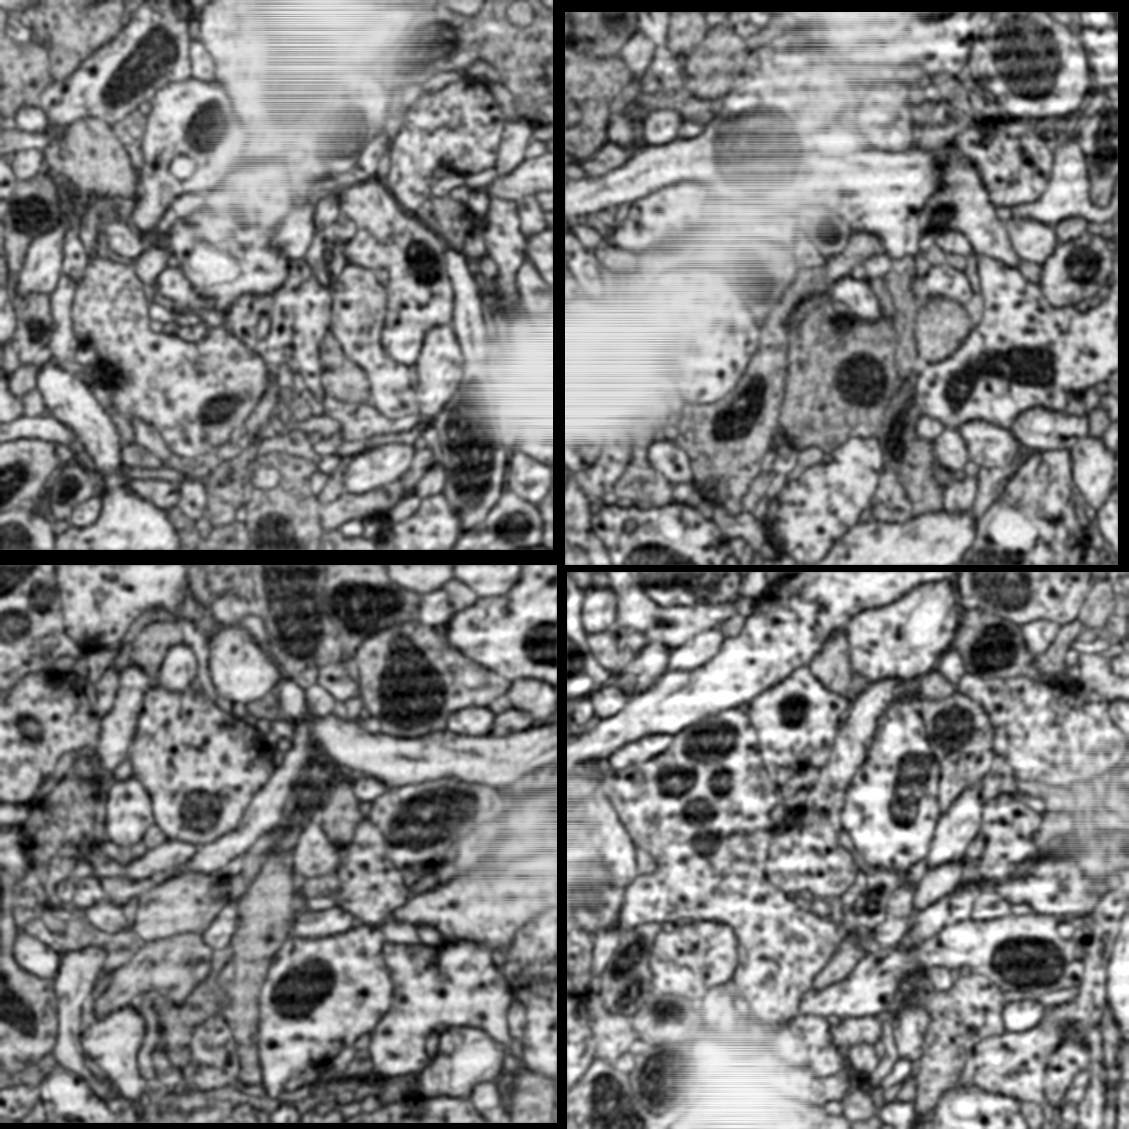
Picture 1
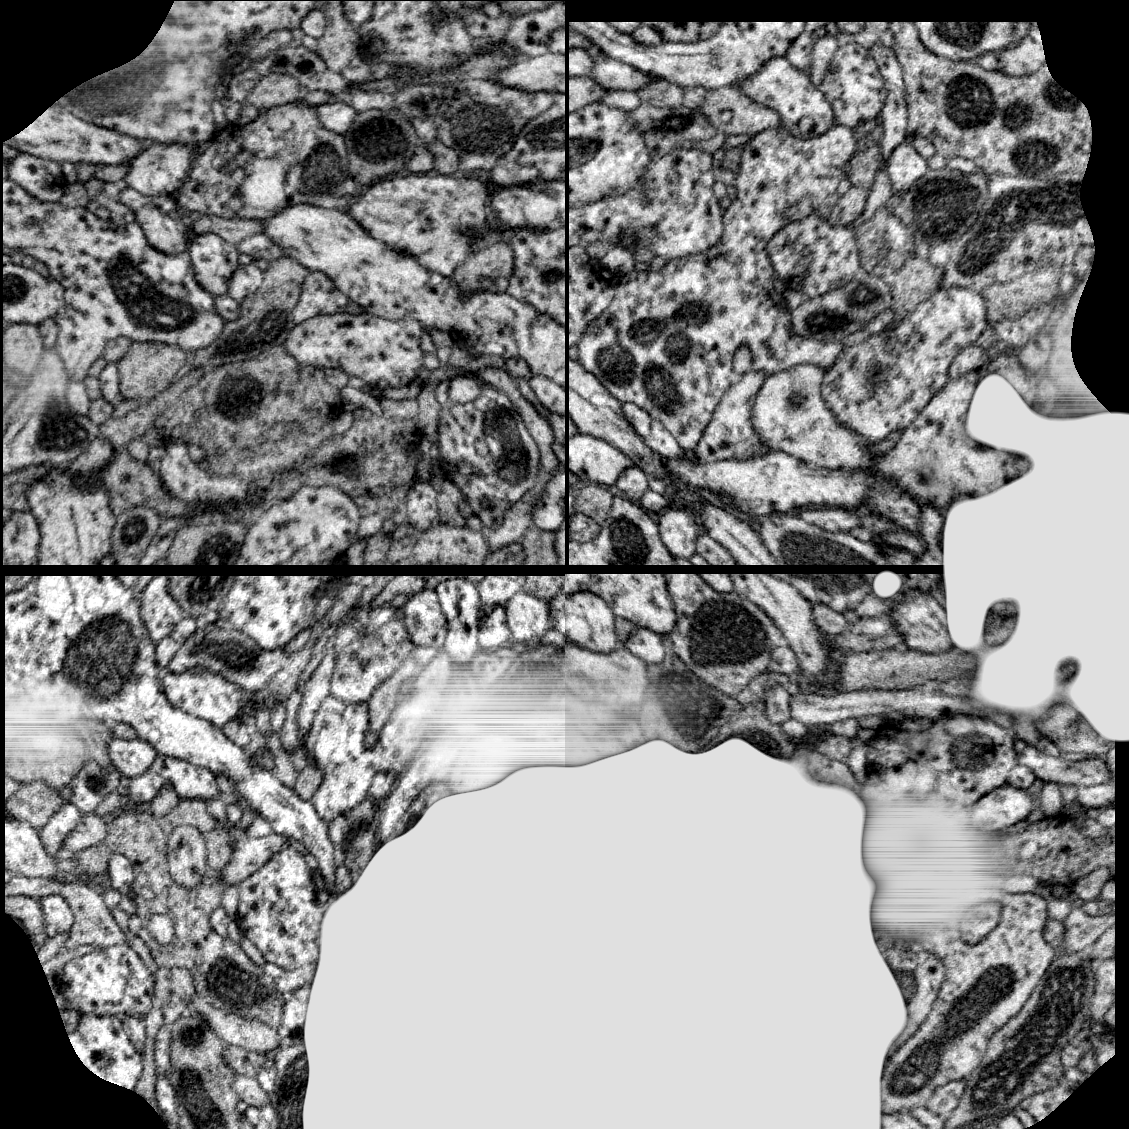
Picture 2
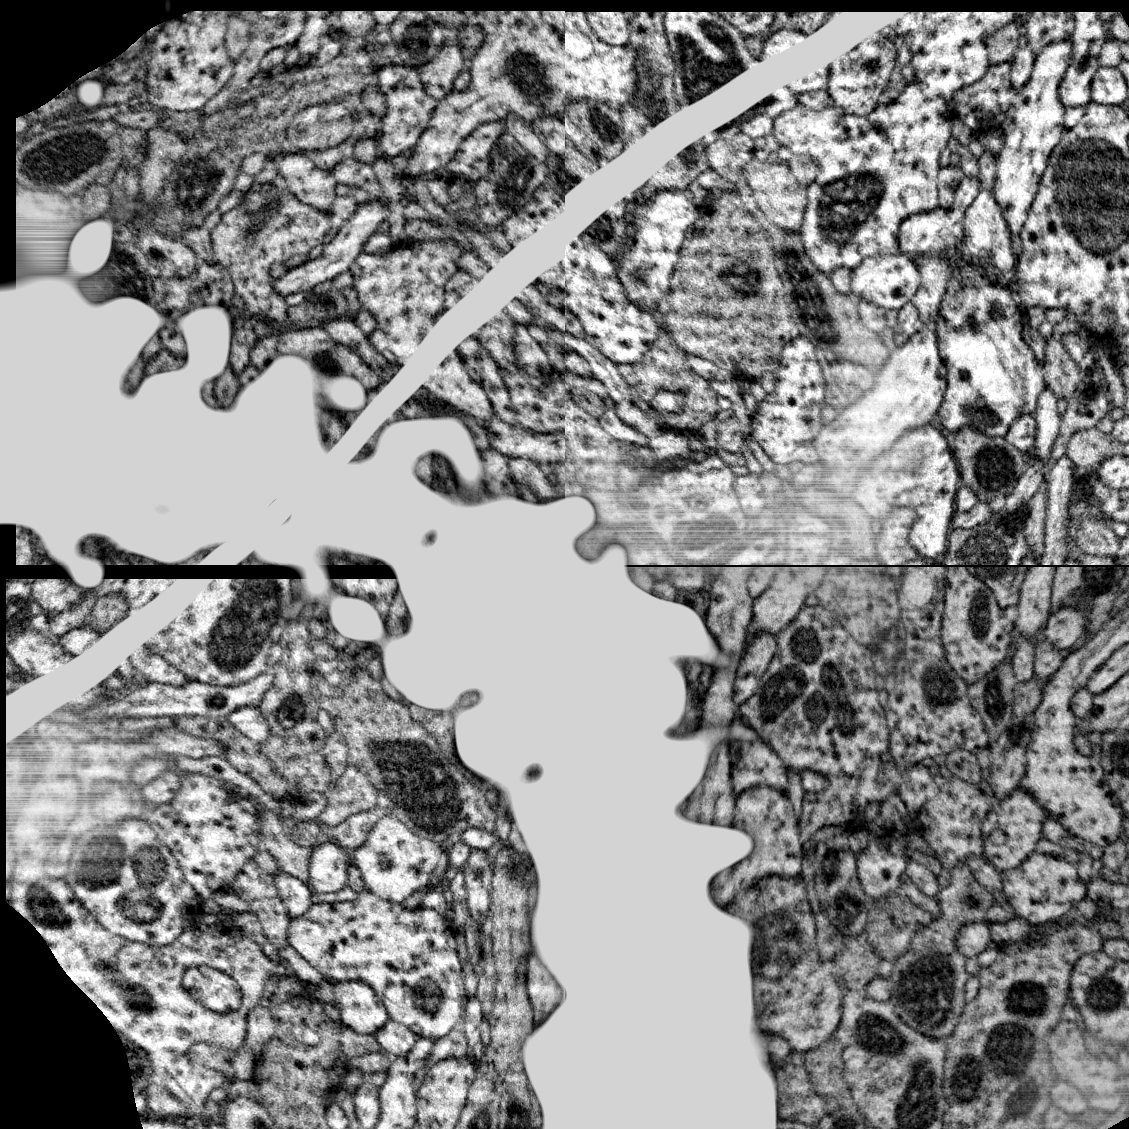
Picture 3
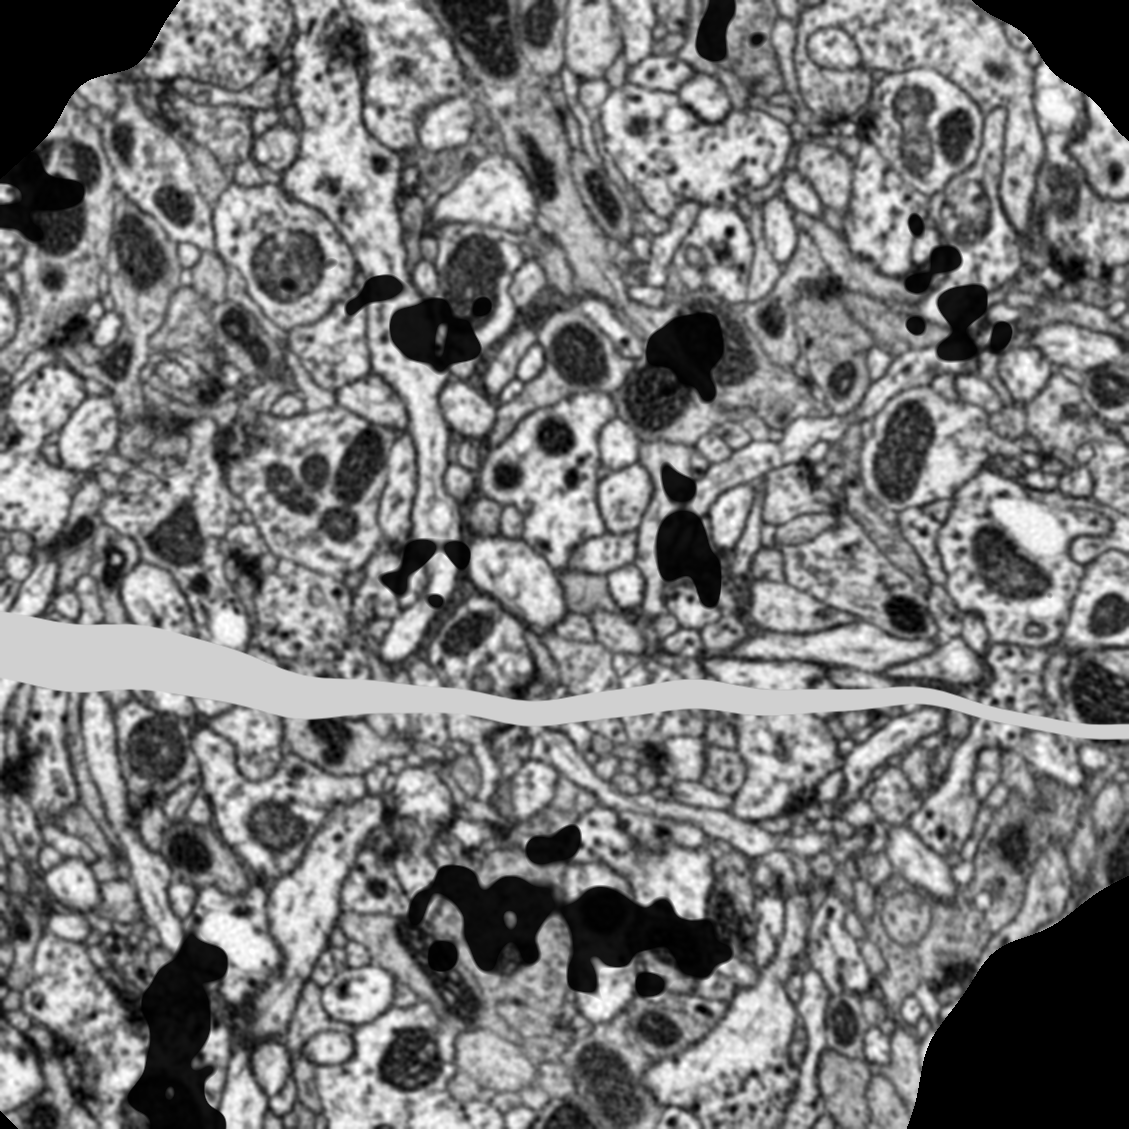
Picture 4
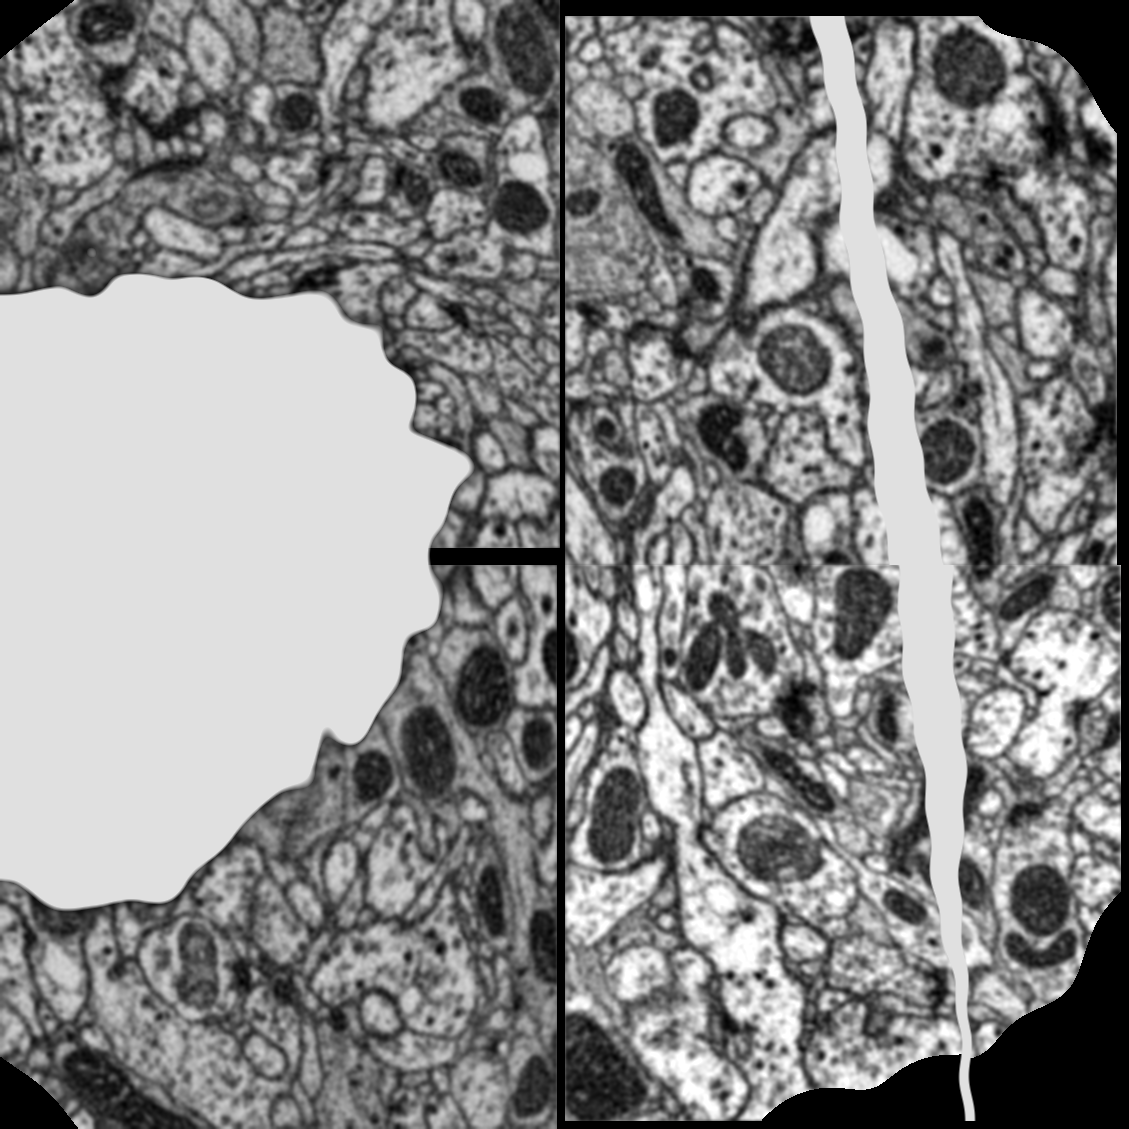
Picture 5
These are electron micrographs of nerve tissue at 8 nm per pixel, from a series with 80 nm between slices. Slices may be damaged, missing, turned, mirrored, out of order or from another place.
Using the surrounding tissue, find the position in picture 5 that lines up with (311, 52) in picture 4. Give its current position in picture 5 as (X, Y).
(777, 1031)

